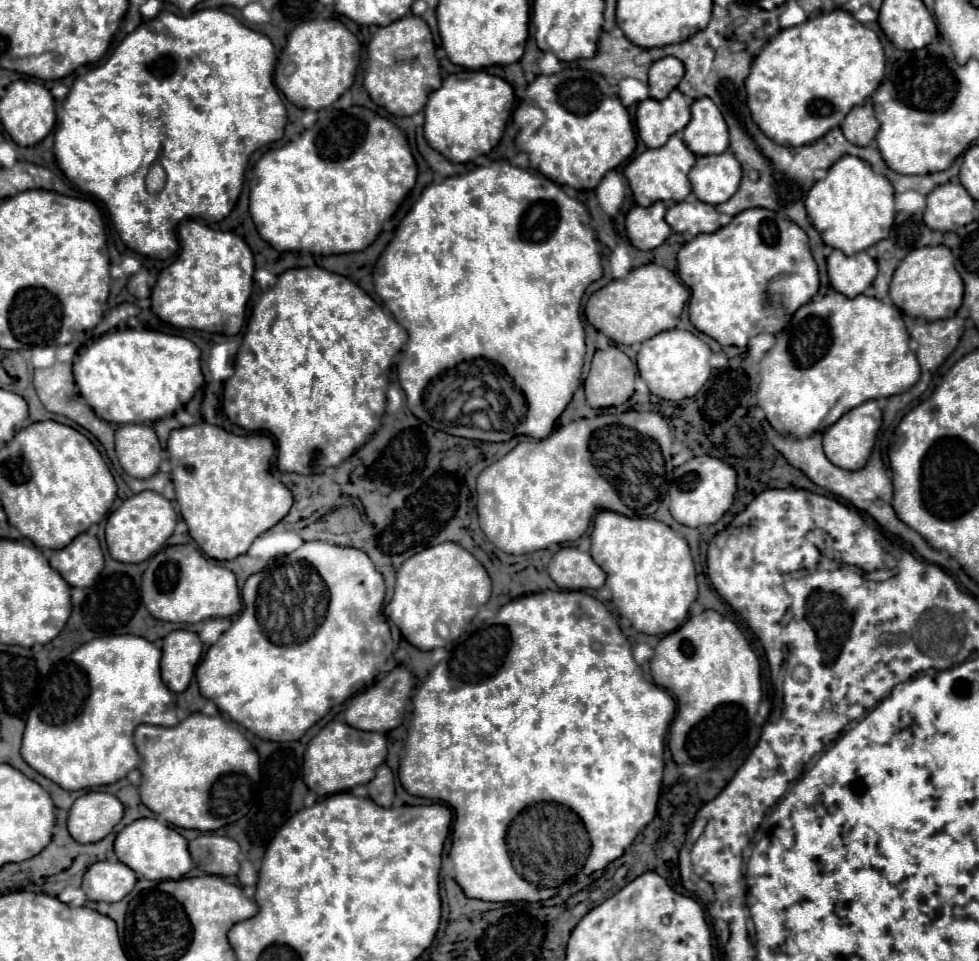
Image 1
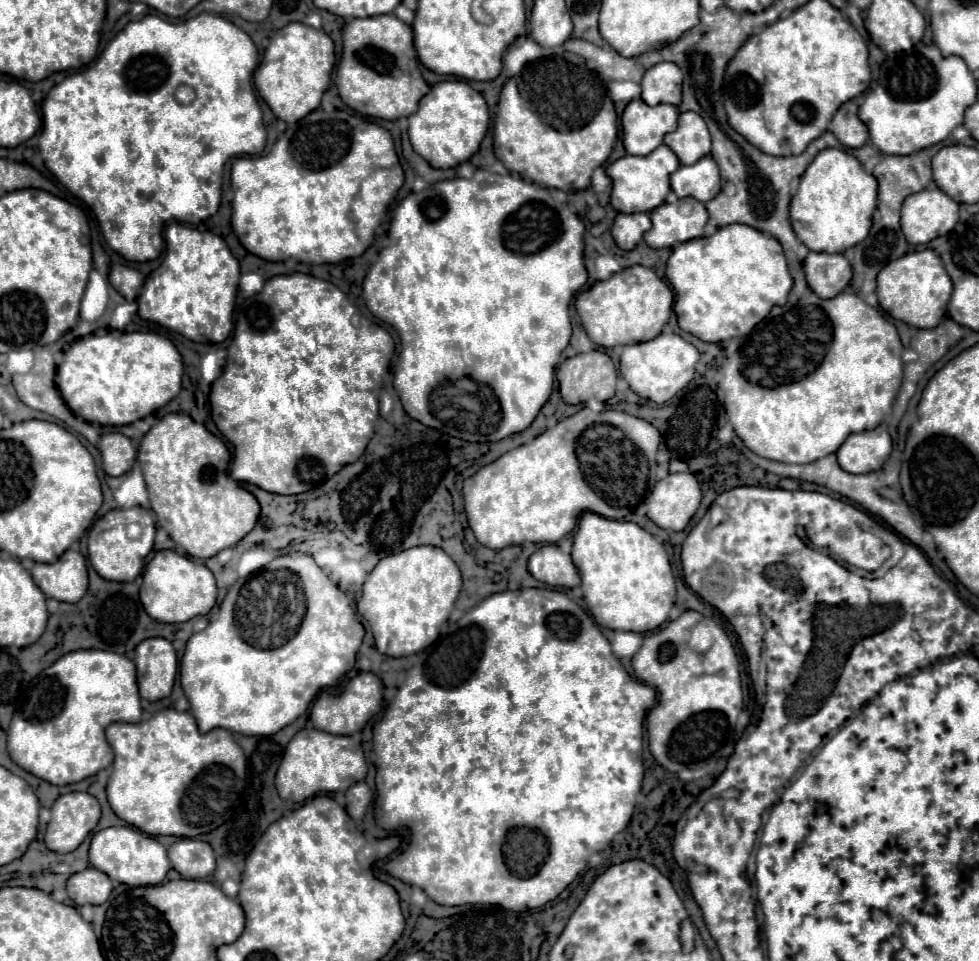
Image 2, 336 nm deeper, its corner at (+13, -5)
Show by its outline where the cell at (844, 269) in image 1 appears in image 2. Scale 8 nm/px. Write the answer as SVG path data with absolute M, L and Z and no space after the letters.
M810 251L804 259L804 273L810 289L824 299L832 299L842 293L852 279L852 267L842 253L830 255Z

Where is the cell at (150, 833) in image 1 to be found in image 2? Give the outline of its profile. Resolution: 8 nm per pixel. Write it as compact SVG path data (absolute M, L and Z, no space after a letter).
M108 827L94 833L90 843L90 863L92 867L104 871L110 879L128 887L160 885L170 871L166 847L134 827Z

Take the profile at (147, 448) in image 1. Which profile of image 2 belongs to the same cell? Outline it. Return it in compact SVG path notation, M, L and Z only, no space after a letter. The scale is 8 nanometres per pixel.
M122 433L102 435L100 453L104 461L104 471L112 477L120 477L130 471L136 461L136 449L132 441Z

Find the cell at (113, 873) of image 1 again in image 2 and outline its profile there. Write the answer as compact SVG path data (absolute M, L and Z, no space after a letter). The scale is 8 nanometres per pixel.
M88 867L80 873L74 873L68 879L68 897L76 905L102 905L114 889L110 877L94 867Z

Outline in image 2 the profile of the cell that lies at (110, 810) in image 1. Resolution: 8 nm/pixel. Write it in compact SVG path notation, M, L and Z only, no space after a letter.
M66 793L52 805L52 819L46 829L46 845L56 853L70 853L94 831L100 819L100 805L90 793Z

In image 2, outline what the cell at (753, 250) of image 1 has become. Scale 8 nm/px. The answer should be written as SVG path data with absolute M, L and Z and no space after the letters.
M740 223L720 227L710 237L690 239L674 247L666 263L665 277L676 293L673 310L678 317L680 329L708 343L748 335L770 313L774 305L786 305L788 293L792 289L792 277L786 265L782 245L774 237Z

